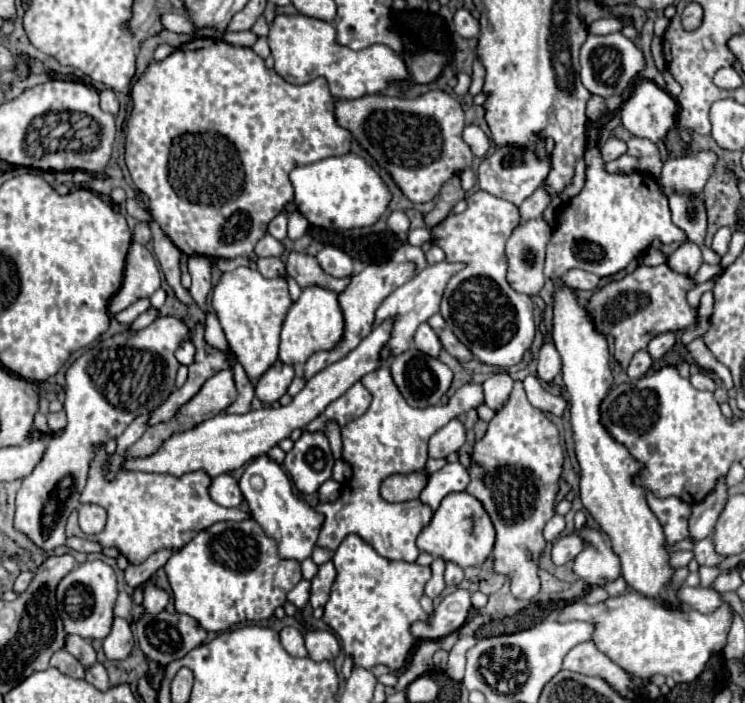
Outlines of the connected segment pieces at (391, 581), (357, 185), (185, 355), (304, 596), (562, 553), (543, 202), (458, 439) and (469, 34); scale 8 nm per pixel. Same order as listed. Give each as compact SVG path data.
M349 534L341 542L335 550L333 564L337 568L337 578L331 586L331 598L325 606L323 620L341 638L343 652L353 658L353 666L357 668L371 670L375 664L385 664L393 672L403 668L413 644L417 644L409 626L413 622L427 622L419 600L431 578L431 568L387 560L357 534Z
M345 154L325 158L307 166L299 166L289 174L295 188L297 210L319 228L327 230L351 230L371 226L385 212L391 194L381 176L359 156Z
M183 340L181 346L175 350L175 358L179 364L189 366L193 362L193 356L195 356L195 346L191 340Z
M301 580L289 594L287 594L287 600L291 604L297 606L297 610L303 610L305 604L309 602L309 590L311 590L311 582L309 580Z
M575 534L559 538L553 542L551 560L555 566L563 566L569 560L573 560L575 554L579 554L579 550L583 550L583 542L579 542L579 538L575 538Z
M545 188L535 190L523 204L521 204L521 222L527 222L527 218L541 218L545 208L551 204L551 194Z
M453 418L447 426L435 432L429 440L429 456L431 458L445 458L451 452L457 452L465 444L465 426L461 420Z
M459 8L455 12L453 24L455 24L455 32L459 36L463 36L463 38L475 38L475 36L479 36L479 22L465 8Z

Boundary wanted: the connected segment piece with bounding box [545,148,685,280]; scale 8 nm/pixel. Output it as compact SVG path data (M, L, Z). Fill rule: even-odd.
M597 148L585 152L587 178L583 190L571 198L557 216L557 224L547 244L545 276L559 280L567 270L581 268L597 276L613 276L629 266L653 240L661 244L685 242L683 232L671 222L667 198L655 178L641 172L607 174Z

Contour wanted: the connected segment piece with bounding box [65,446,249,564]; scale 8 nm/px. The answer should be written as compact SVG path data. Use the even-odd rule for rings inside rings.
M97 446L95 448L95 456L91 460L89 466L89 478L87 478L87 486L81 492L79 502L81 504L99 504L107 510L107 526L101 534L97 536L87 536L81 532L79 524L77 524L77 510L71 512L69 520L67 520L67 528L65 534L67 536L79 536L85 540L93 540L99 542L101 546L109 546L109 548L117 548L119 554L123 554L131 564L141 564L145 562L153 552L157 550L181 550L187 542L191 542L201 530L207 530L209 526L213 526L215 522L223 522L223 520L245 520L249 518L249 514L245 514L241 508L225 508L219 506L211 500L209 496L209 486L211 486L211 476L205 470L197 470L197 472L189 472L183 476L171 476L171 474L145 474L145 472L129 472L125 468L119 468L113 480L107 480L109 474L109 462L111 456L107 454L105 446Z

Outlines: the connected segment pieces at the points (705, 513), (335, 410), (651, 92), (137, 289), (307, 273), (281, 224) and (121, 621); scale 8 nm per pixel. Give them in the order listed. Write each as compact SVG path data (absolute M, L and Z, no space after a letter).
M721 476L713 490L699 502L693 504L691 516L689 516L689 540L699 542L715 532L715 524L719 520L719 514L723 512L727 498L729 498L729 486L725 482L725 476Z
M357 382L343 396L331 402L327 410L307 426L307 430L325 430L327 420L335 420L339 426L345 426L347 422L363 416L369 404L371 404L371 394L361 382Z
M639 80L629 100L619 108L621 124L631 134L659 142L673 128L677 114L675 100L651 80Z
M133 244L127 254L123 282L109 300L109 312L117 314L137 302L139 298L151 298L161 288L161 274L153 254L143 244Z
M289 252L287 260L285 260L285 270L301 288L319 284L319 286L327 286L327 288L335 290L335 278L329 276L327 272L323 272L317 258L311 254Z
M285 214L275 216L275 218L269 222L267 232L269 232L275 240L283 240L283 238L287 238L287 216L285 216Z
M115 618L109 636L103 640L103 652L109 660L123 660L133 650L133 634L125 618Z

